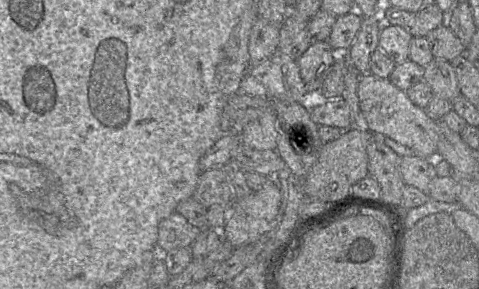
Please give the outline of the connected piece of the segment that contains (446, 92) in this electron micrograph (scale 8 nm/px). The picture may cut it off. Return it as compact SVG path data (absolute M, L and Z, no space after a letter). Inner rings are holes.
M433 58L423 69L423 80L434 95L453 102L460 94L457 77L450 61Z

